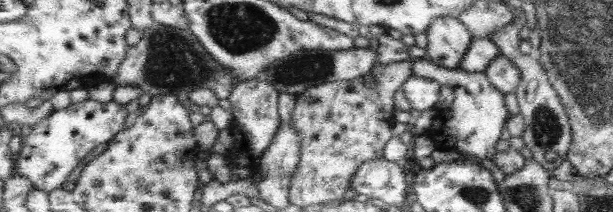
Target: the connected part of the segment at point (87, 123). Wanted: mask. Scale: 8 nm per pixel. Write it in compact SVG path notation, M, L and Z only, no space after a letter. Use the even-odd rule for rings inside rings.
M86 100L87 102L79 102L75 106L69 105L66 109L58 109L43 119L39 125L35 125L32 131L25 137L26 141L22 144L20 151L16 154L16 172L21 176L33 181L37 189L47 192L63 188L63 184L67 182L67 178L71 176L71 172L83 162L83 158L87 158L97 146L110 143L113 141L120 130L125 127L125 118L130 113L125 110L125 106L111 100L105 104L97 102L97 100Z

